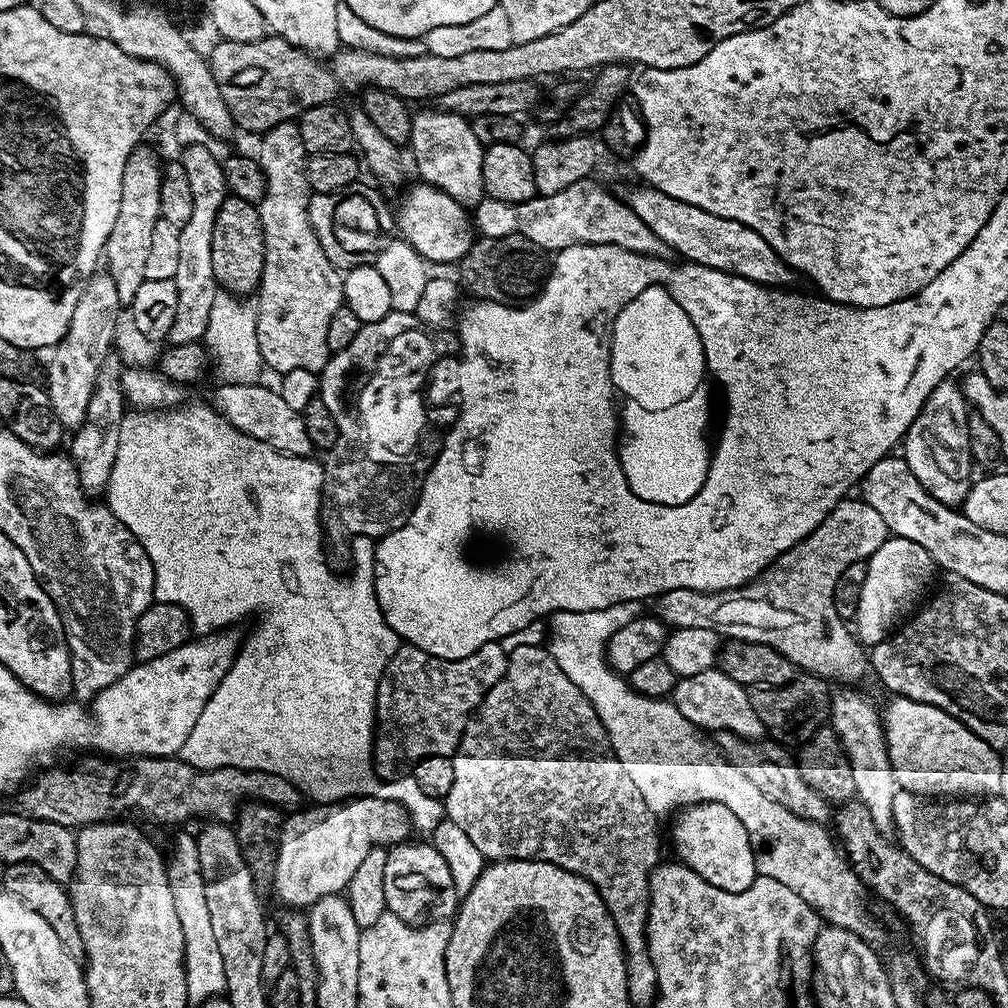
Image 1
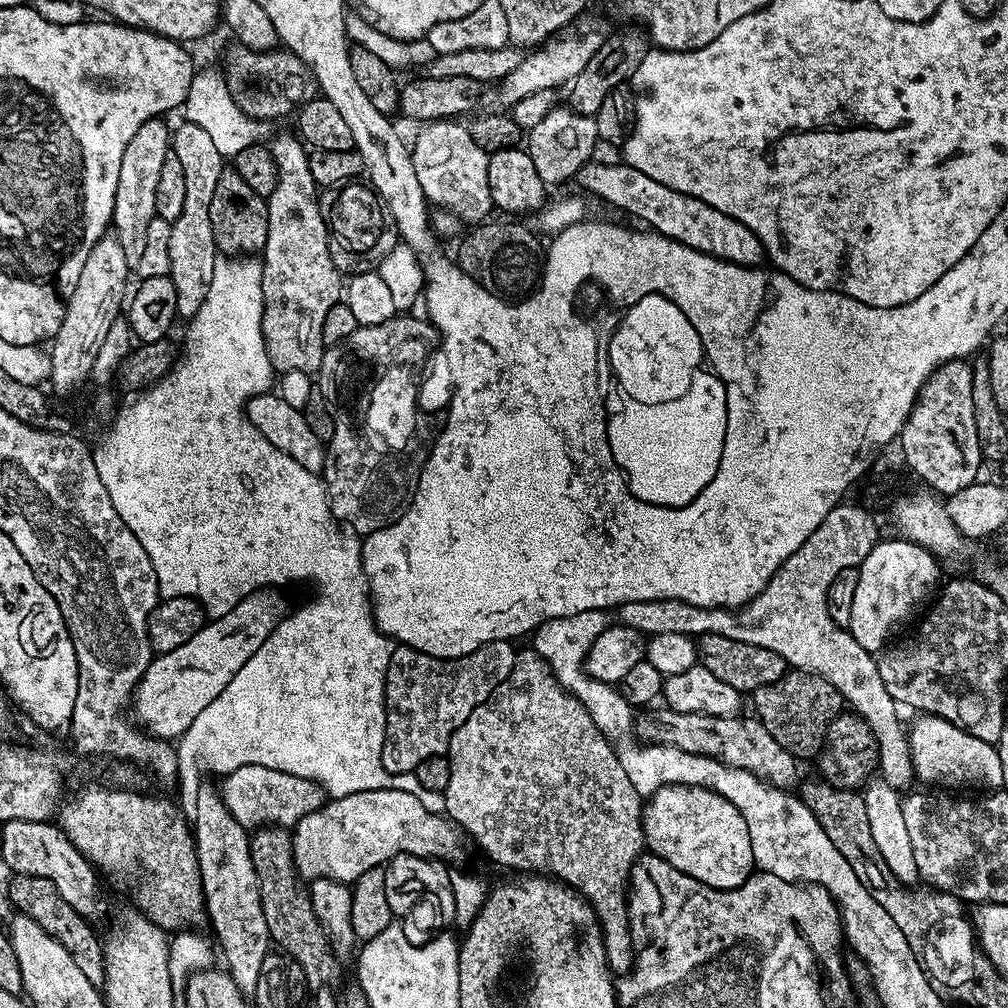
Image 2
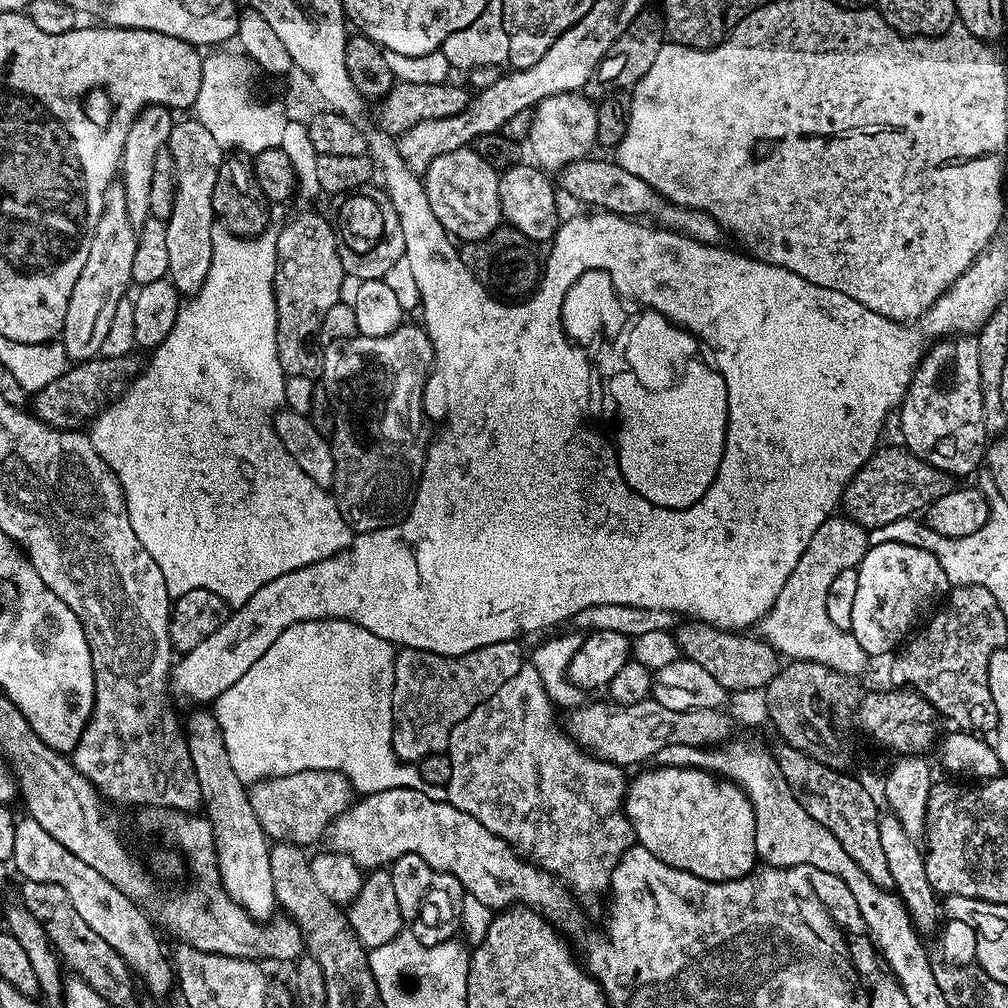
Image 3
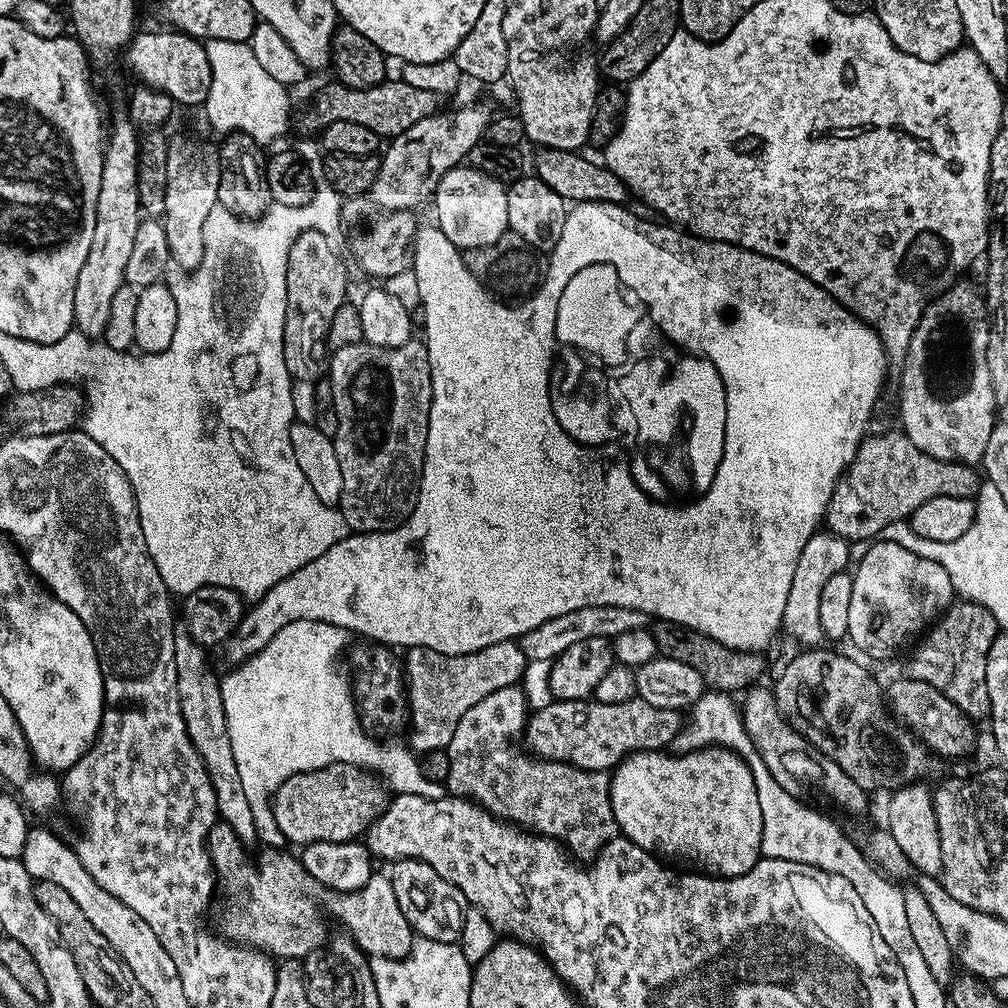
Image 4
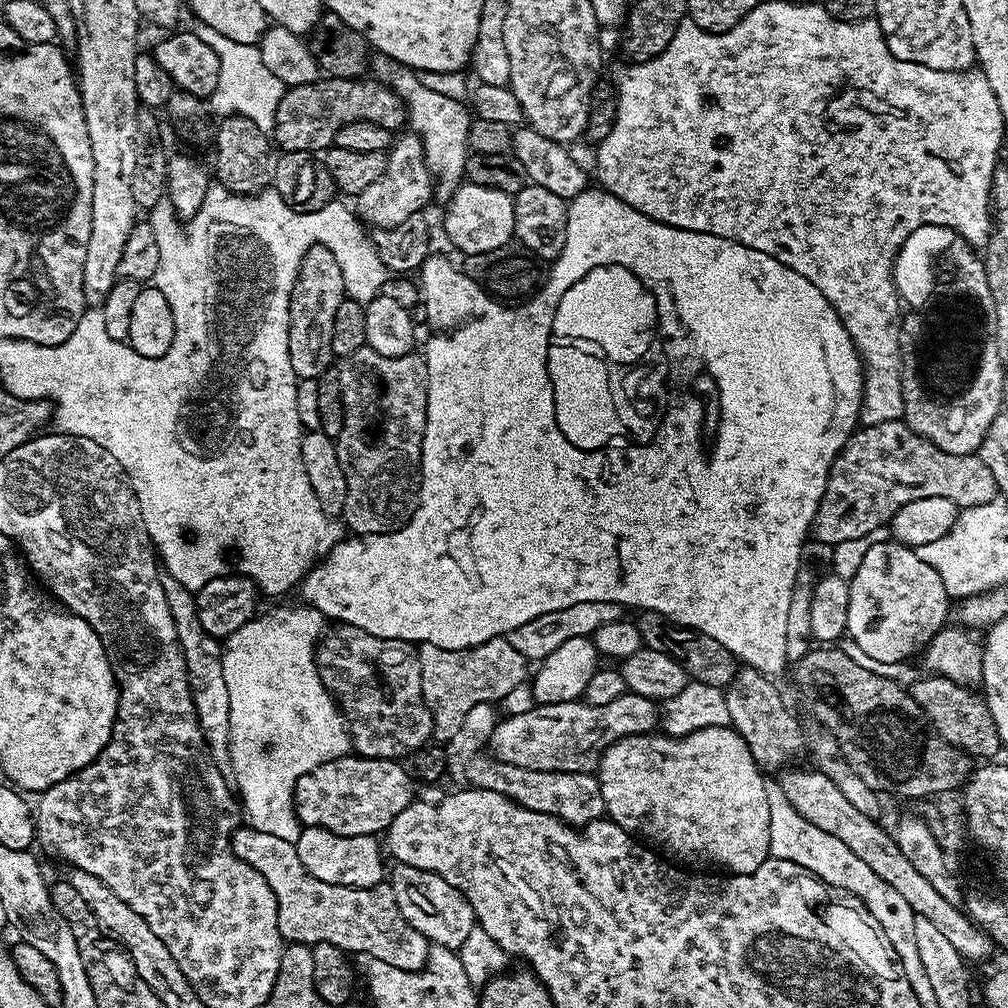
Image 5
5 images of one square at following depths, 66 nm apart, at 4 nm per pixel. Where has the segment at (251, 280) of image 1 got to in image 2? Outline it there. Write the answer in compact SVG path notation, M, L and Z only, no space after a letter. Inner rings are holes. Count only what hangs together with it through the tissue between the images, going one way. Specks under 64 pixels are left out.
M225 167L223 174L218 178L218 186L214 186L214 198L210 198L210 222L214 230L214 242L217 253L224 258L252 258L263 253L268 237L268 202L267 199L242 182L235 167Z

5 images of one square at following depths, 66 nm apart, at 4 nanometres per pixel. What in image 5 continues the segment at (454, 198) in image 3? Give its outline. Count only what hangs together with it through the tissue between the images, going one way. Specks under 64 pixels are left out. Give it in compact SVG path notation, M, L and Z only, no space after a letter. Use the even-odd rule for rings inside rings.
M464 182L452 193L447 204L444 232L448 235L449 242L464 256L486 254L486 250L498 250L498 246L506 246L516 235L514 199L502 190Z

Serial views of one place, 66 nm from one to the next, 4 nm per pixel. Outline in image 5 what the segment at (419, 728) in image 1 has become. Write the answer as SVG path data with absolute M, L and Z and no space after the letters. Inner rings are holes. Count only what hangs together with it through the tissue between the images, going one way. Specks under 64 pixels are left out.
M507 638L487 640L462 650L442 650L433 644L422 644L419 645L418 655L424 705L432 715L432 740L436 742L454 738L466 714L470 714L474 706L503 701L505 696L525 683L530 672L529 660L514 650Z

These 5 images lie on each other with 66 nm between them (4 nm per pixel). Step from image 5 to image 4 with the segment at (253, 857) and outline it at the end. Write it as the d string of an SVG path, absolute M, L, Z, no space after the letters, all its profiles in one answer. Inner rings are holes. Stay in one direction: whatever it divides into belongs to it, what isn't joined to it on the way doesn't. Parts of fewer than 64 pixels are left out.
M223 822L212 827L206 843L215 871L224 875L224 888L228 891L223 939L266 952L280 962L303 961L311 951L325 947L324 912L329 912L369 958L381 956L401 960L412 949L412 927L398 906L398 894L394 894L394 886L387 875L373 874L366 886L353 892L333 892L319 884L297 857L295 860L290 853L279 852L276 848L261 854L256 875L240 868L241 845L235 832Z

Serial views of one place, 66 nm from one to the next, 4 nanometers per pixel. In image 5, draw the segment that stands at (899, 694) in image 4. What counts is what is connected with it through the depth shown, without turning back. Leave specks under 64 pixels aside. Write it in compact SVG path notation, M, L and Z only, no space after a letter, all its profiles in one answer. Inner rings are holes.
M928 674L925 677L913 685L910 684L908 689L909 694L919 704L919 708L924 712L936 735L974 758L980 756L982 760L992 760L999 757L996 755L1001 755L1001 740L997 727L994 726L993 715L990 714L989 706L983 697L973 689L951 682L944 676Z

